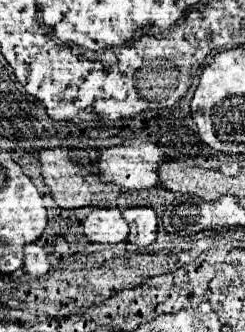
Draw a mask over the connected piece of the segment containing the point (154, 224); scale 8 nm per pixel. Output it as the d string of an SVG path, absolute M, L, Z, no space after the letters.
M126 208L122 210L122 218L128 222L128 242L146 248L156 240L158 234L158 218L154 208Z

